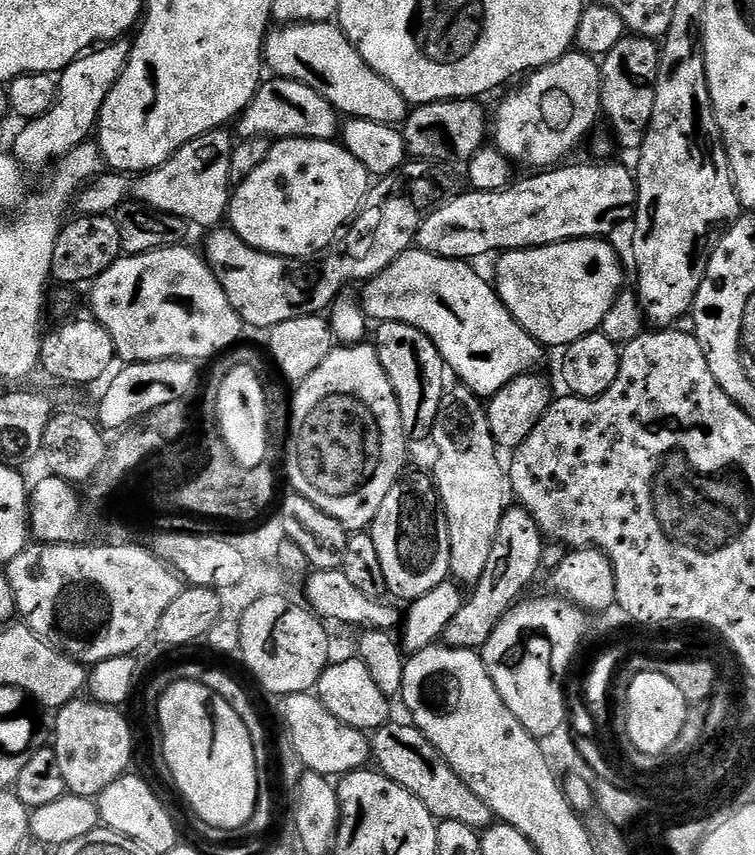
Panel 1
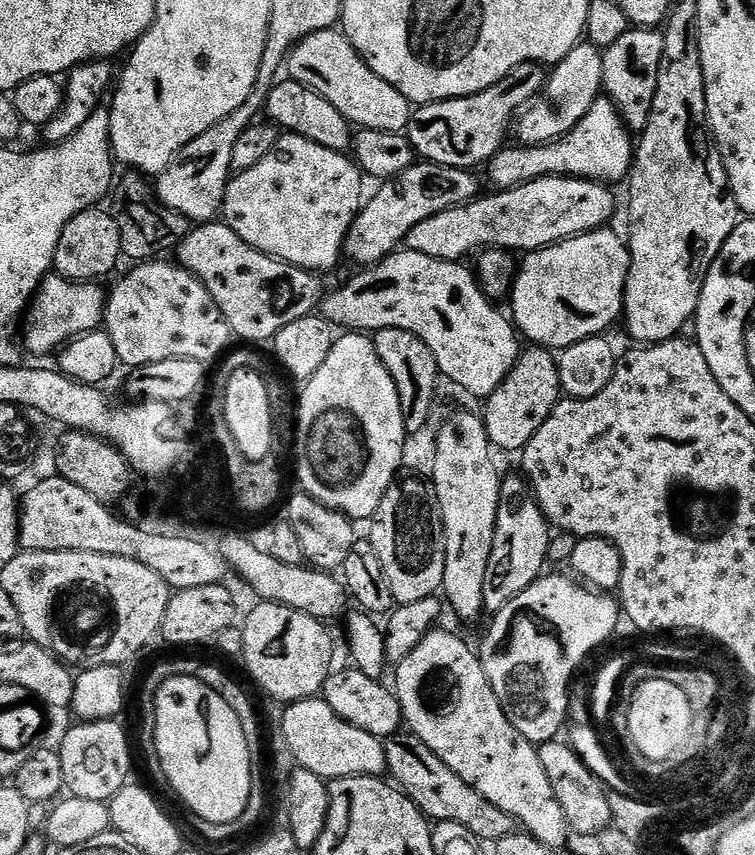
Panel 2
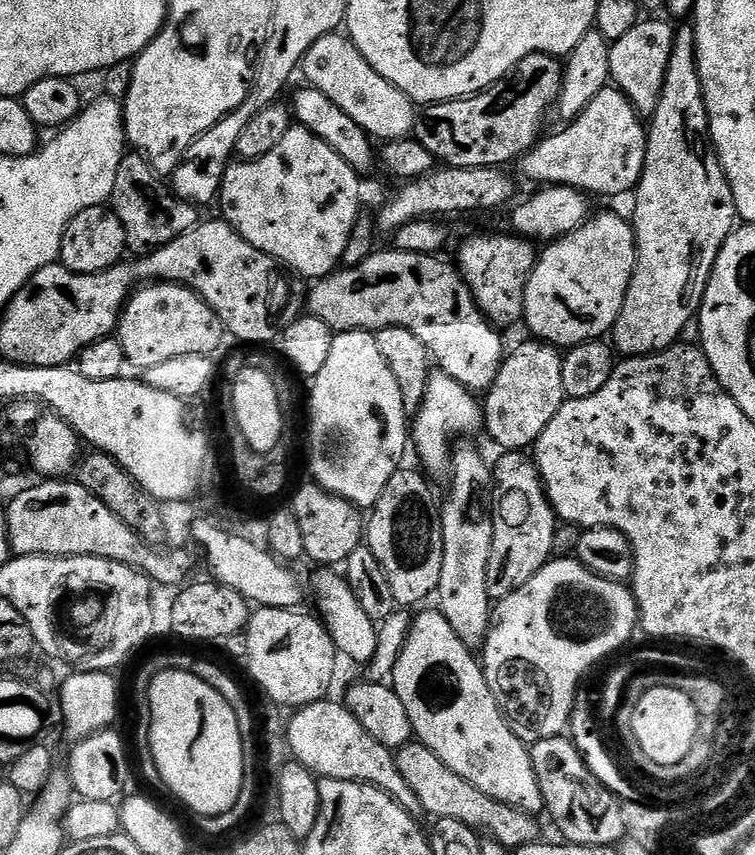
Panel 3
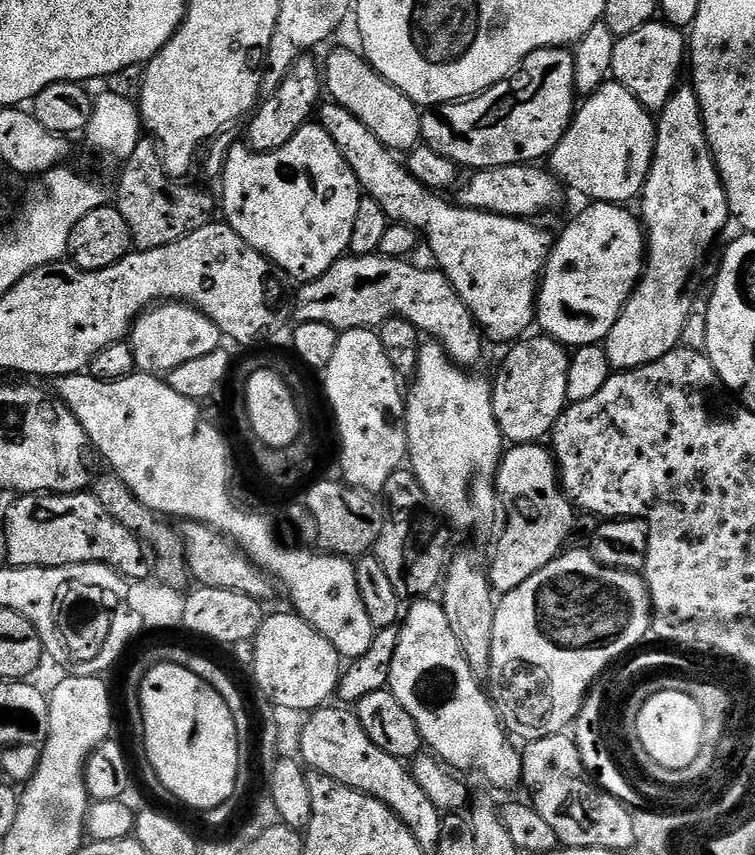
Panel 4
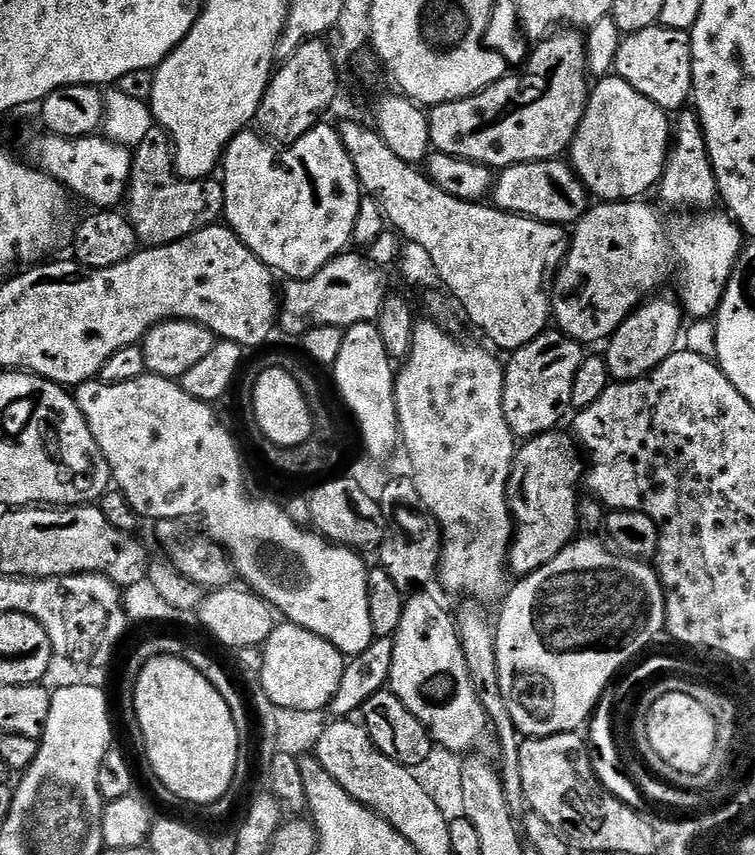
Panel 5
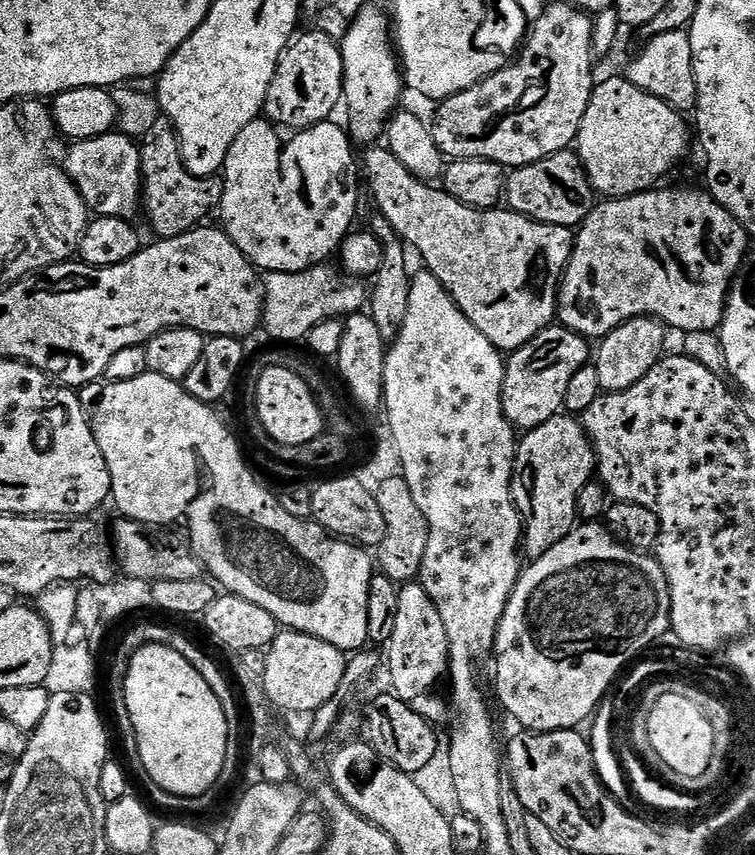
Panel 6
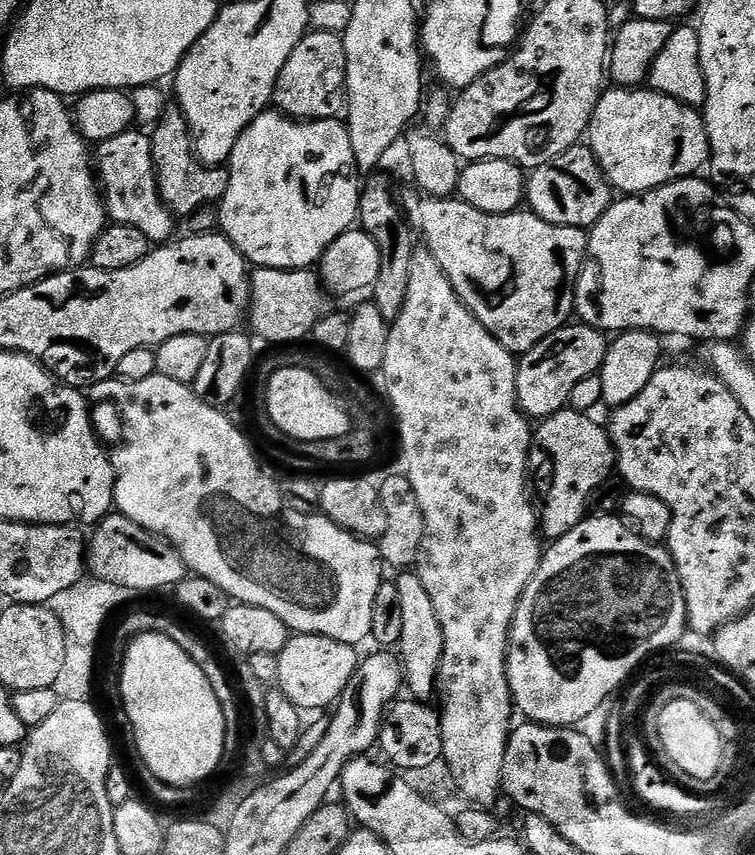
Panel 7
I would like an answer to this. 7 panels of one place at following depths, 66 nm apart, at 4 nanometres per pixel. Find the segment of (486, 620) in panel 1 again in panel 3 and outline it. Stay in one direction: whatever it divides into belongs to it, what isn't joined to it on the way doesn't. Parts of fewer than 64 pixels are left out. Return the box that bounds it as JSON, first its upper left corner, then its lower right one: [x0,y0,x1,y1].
[486,450,558,602]

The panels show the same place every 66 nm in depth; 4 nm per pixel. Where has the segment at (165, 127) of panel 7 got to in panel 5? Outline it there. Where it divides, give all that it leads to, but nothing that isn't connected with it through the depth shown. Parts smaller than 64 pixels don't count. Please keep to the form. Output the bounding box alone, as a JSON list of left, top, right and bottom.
[126,126,224,248]

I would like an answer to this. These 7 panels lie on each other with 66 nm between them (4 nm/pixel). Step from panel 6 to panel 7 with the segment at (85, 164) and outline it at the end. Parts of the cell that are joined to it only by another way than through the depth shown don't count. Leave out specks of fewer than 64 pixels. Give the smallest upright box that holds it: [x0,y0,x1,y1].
[94,130,177,246]

